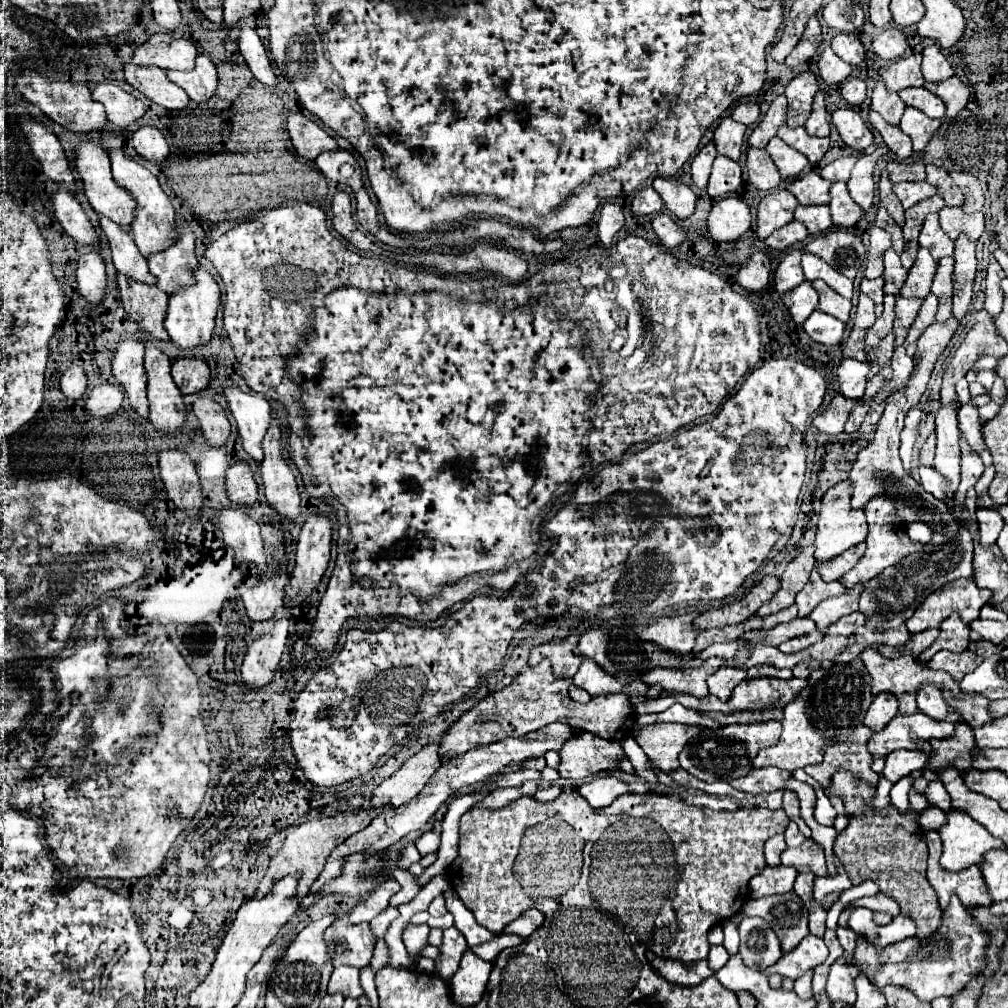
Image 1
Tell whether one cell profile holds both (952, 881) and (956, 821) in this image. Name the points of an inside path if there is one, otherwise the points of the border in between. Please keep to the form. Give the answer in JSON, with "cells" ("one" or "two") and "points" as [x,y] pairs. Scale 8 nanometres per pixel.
{"cells":"two","points":[[938,830],[939,836],[943,841],[943,855],[941,860],[939,860],[939,864],[944,871],[960,872],[970,868],[972,865],[980,865]]}

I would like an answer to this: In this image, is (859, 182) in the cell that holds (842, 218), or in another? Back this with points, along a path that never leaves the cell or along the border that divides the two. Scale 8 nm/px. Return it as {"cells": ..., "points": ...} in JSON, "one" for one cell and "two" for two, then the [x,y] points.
{"cells":"two","points":[[846,183],[849,194],[851,195],[851,198],[854,200],[854,203],[857,204],[857,206],[859,206],[861,210],[864,211]]}

